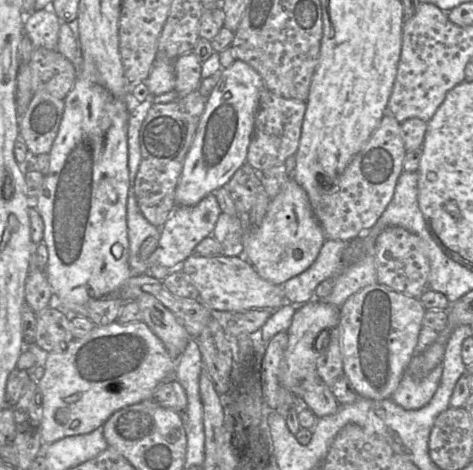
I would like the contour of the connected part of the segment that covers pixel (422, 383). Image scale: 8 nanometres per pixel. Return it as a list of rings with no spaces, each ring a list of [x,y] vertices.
[[[418,355],[413,356],[391,399],[406,410],[422,408],[437,391],[442,372],[440,363],[424,378],[419,378]]]

